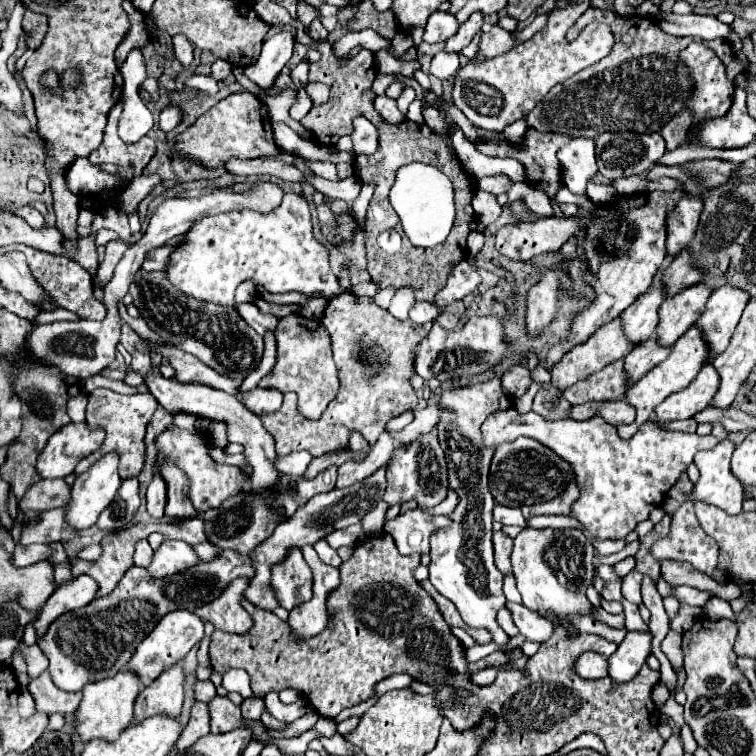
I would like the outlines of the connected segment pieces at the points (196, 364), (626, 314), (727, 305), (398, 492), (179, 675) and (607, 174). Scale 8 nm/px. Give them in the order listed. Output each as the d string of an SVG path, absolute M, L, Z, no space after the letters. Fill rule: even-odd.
M172 344L162 346L162 348L152 348L152 352L158 352L160 356L170 360L172 368L176 370L174 380L178 380L178 382L184 382L184 384L200 382L200 384L210 384L212 388L218 388L218 390L224 390L224 392L234 392L234 396L238 394L242 380L234 380L234 378L228 378L228 376L214 372L210 366L202 364L198 358L178 350Z
M660 286L642 294L630 308L622 312L622 330L632 346L638 346L654 336L662 300L666 300L666 290Z
M724 286L710 294L702 316L694 324L700 328L702 338L706 340L706 348L710 348L710 358L706 362L712 362L726 350L746 304L748 294L734 286Z
M434 432L418 436L408 446L400 446L392 452L388 468L386 468L388 488L384 492L384 500L388 504L400 504L406 500L416 500L420 506L436 506L448 494L448 472L444 450L438 444L438 436Z
M176 664L162 672L154 684L144 688L138 694L138 700L134 704L134 720L132 724L138 724L150 716L180 716L182 710L182 700L184 700L184 672L182 666Z
M602 132L602 136L596 136L596 156L598 156L598 172L600 176L614 180L624 178L632 174L648 172L650 166L664 154L664 138L654 134L636 134L636 132Z

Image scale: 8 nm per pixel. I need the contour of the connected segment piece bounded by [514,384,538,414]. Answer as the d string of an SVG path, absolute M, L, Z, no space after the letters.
M532 384L532 386L514 402L514 410L516 410L516 412L522 412L522 414L530 412L532 400L534 400L534 394L536 394L536 392L538 392L538 384Z

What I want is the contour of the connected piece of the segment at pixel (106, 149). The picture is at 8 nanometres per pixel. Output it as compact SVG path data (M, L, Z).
M116 104L110 114L108 114L108 124L104 132L104 140L98 150L90 152L88 160L92 164L115 164L118 166L117 175L120 179L125 179L125 168L132 166L134 176L140 176L150 158L156 154L156 144L152 138L144 136L136 144L126 144L118 136L118 120L120 120L122 106Z

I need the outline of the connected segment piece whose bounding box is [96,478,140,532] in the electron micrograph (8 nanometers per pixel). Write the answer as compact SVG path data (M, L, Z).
M126 478L122 480L112 504L100 514L96 526L106 532L112 532L116 528L126 528L134 518L138 506L140 506L138 478Z

